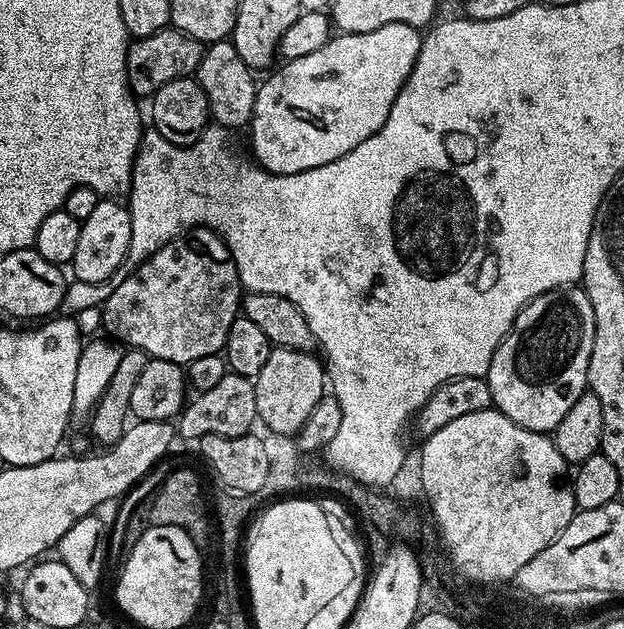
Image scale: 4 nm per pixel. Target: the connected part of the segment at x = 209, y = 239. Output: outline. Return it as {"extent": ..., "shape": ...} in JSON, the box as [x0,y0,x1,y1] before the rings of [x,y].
{"extent":[101,228,241,364],"shape":[[[191,228],[166,242],[151,258],[146,258],[121,284],[113,288],[109,300],[103,303],[101,315],[112,339],[136,346],[151,358],[188,364],[199,362],[210,354],[224,349],[229,328],[241,314],[241,287],[239,273],[227,243],[215,231]]]}

